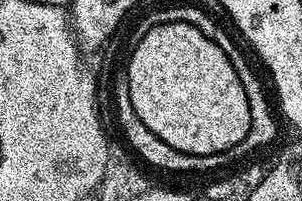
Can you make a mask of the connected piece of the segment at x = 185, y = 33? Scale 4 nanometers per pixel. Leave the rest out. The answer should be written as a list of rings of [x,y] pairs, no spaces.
[[[182,21],[163,23],[152,31],[141,41],[141,49],[137,49],[137,57],[133,57],[133,69],[124,69],[129,72],[128,81],[133,81],[133,105],[137,105],[137,113],[141,113],[165,141],[173,141],[177,149],[193,149],[193,153],[213,153],[213,149],[225,149],[225,145],[233,145],[246,136],[251,127],[247,101],[250,90],[220,46],[207,39],[199,27]]]

